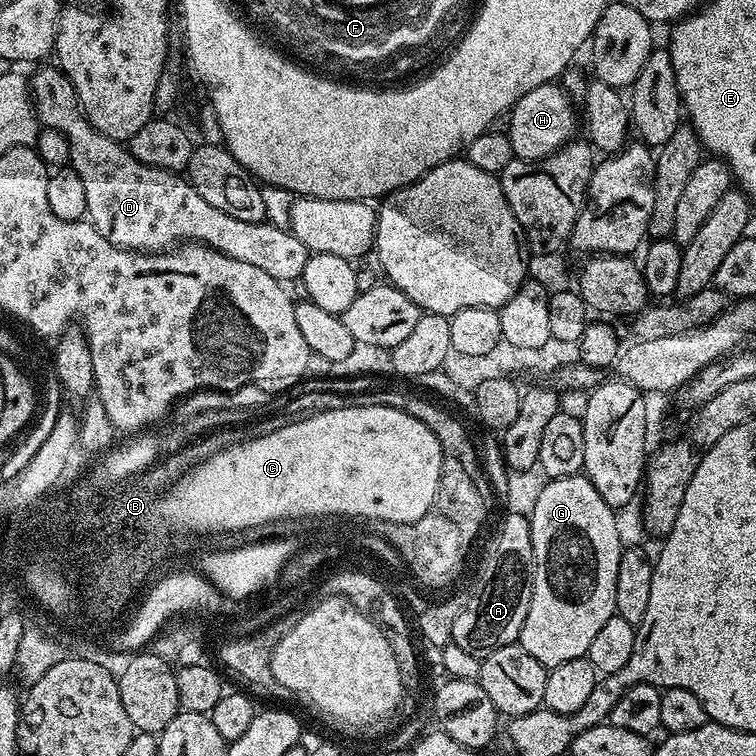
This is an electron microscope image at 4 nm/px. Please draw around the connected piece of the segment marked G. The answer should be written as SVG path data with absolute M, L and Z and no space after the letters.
M562 476L547 481L539 489L537 501L530 513L532 526L532 597L526 610L526 622L520 631L519 644L545 668L551 670L570 659L587 657L590 642L610 618L616 615L616 583L620 565L620 528L616 525L617 513L594 490L588 477Z

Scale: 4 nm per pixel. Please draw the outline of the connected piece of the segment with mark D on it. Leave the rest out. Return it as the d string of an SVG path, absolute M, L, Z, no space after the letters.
M52 66L31 85L30 91L34 97L36 115L45 129L58 131L69 144L70 166L82 178L82 186L86 190L87 219L102 233L111 244L117 244L129 250L148 250L152 240L164 240L167 236L189 236L192 241L201 245L216 248L232 258L242 262L250 262L250 266L258 266L258 270L266 270L270 278L281 282L299 281L306 270L309 250L287 227L275 228L272 222L262 224L247 224L238 222L230 214L210 206L192 189L183 175L165 168L155 168L138 161L131 155L129 149L119 140L106 138L84 115L76 98L74 86L59 67Z

